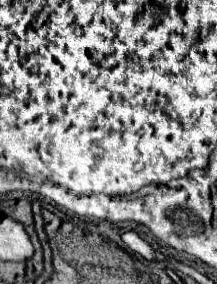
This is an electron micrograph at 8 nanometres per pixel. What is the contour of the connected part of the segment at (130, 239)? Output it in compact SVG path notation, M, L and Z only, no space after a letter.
M133 231L123 233L123 243L127 245L130 251L141 255L141 257L145 257L149 261L153 259L153 249L137 233L133 233Z

